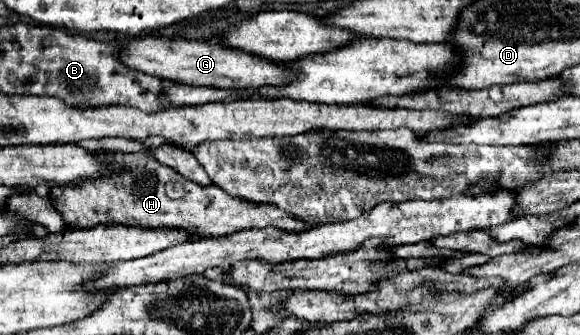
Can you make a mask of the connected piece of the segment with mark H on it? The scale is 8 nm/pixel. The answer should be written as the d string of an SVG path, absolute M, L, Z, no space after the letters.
M111 152L111 158L127 162L131 174L115 174L115 178L101 178L99 182L89 182L87 186L77 188L51 188L51 202L63 214L65 222L71 228L95 228L99 224L125 224L125 226L143 226L143 228L183 228L193 230L199 236L225 236L235 230L279 226L283 230L305 230L317 226L317 222L305 222L279 210L277 206L247 202L235 196L229 196L219 186L201 186L191 180L185 180L173 168L159 164L151 154L121 154Z

